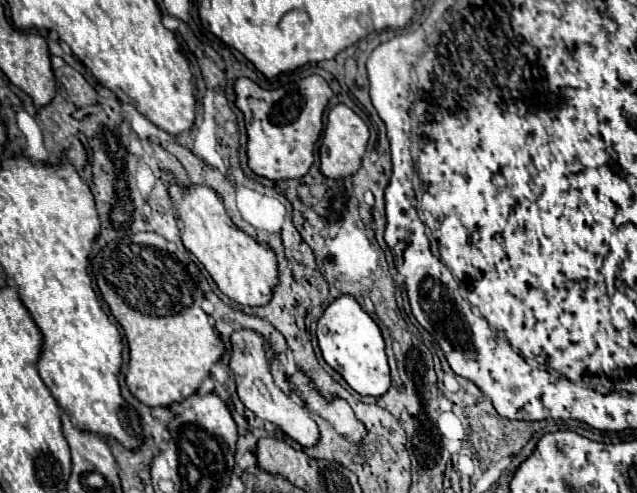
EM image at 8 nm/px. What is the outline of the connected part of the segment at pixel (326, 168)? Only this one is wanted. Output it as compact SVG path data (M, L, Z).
M335 104L329 110L327 128L325 128L323 144L321 144L321 150L319 150L323 176L339 180L339 178L345 178L345 176L355 174L359 170L359 166L361 166L361 158L365 154L367 140L369 140L369 128L367 128L367 124L349 106Z

